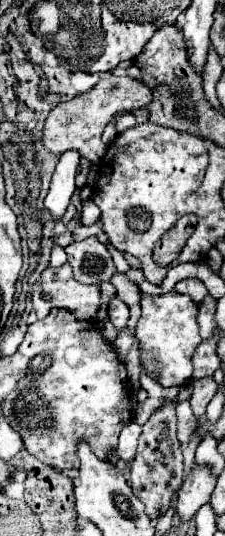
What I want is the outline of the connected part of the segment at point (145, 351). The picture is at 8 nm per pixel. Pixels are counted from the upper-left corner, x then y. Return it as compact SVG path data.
M142 295L142 317L136 327L136 339L140 341L140 361L144 371L152 375L162 387L184 385L188 379L192 379L192 355L202 341L196 315L198 305L188 295Z

